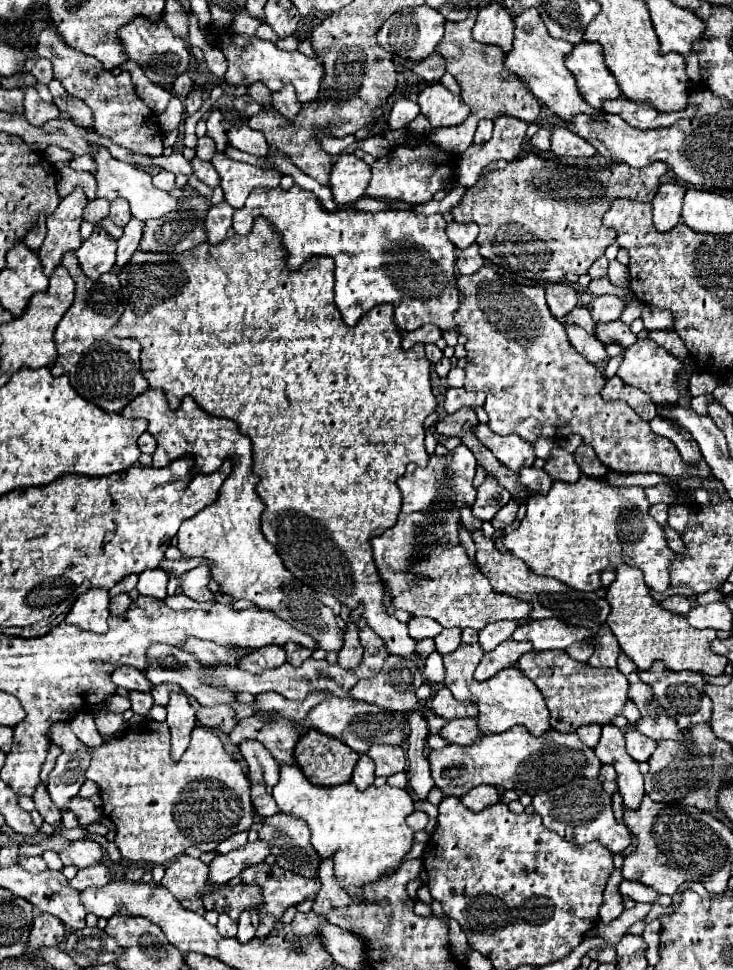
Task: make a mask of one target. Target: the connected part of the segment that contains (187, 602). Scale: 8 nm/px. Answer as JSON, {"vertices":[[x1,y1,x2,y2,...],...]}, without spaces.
{"vertices":[[173,595,173,597,167,597,165,599,165,603,169,605,169,607,173,607,173,611,181,611,181,609,202,609,209,610,214,602,196,602,192,599,187,599,185,595]]}

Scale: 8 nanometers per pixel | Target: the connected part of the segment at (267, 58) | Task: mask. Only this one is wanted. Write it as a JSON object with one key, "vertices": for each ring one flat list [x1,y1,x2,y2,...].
{"vertices":[[219,33,213,37,221,37,225,41,225,45,223,45,225,49,221,49,221,51,229,63,229,69,225,75,227,83,249,87,255,81,261,81,271,91,279,91,285,85,293,85,301,103,315,101,319,97,319,83,325,75,323,63,319,59,305,57,299,51,283,51,273,41,263,41,259,37,245,37,245,35,235,35,235,33,223,33,223,35]]}

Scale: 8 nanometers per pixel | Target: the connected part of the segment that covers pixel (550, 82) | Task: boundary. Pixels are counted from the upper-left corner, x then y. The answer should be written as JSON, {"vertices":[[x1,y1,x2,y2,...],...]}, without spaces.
{"vertices":[[525,9,513,19,513,23,515,23,515,41,513,51,505,57,505,67,511,73,515,73,521,81,525,81,529,91,563,121,569,121,577,113,587,113,601,119,601,113,589,107,589,103,581,99,573,73,569,73,569,69,565,67,565,55,569,55,573,45,563,39,553,39,547,33,537,9]]}

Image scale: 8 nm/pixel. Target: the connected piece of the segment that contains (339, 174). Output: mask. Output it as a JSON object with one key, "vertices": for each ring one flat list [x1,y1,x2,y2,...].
{"vertices":[[339,155,329,181,333,201,339,207,355,203,359,197,363,197,369,179,371,169,363,159,357,159,355,155]]}

